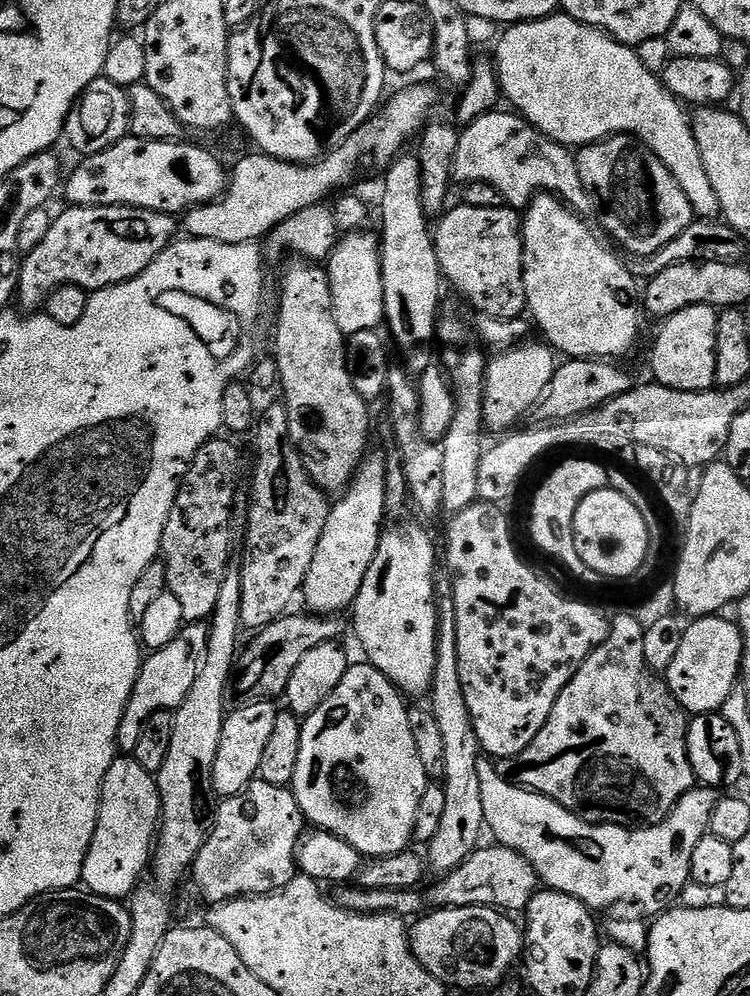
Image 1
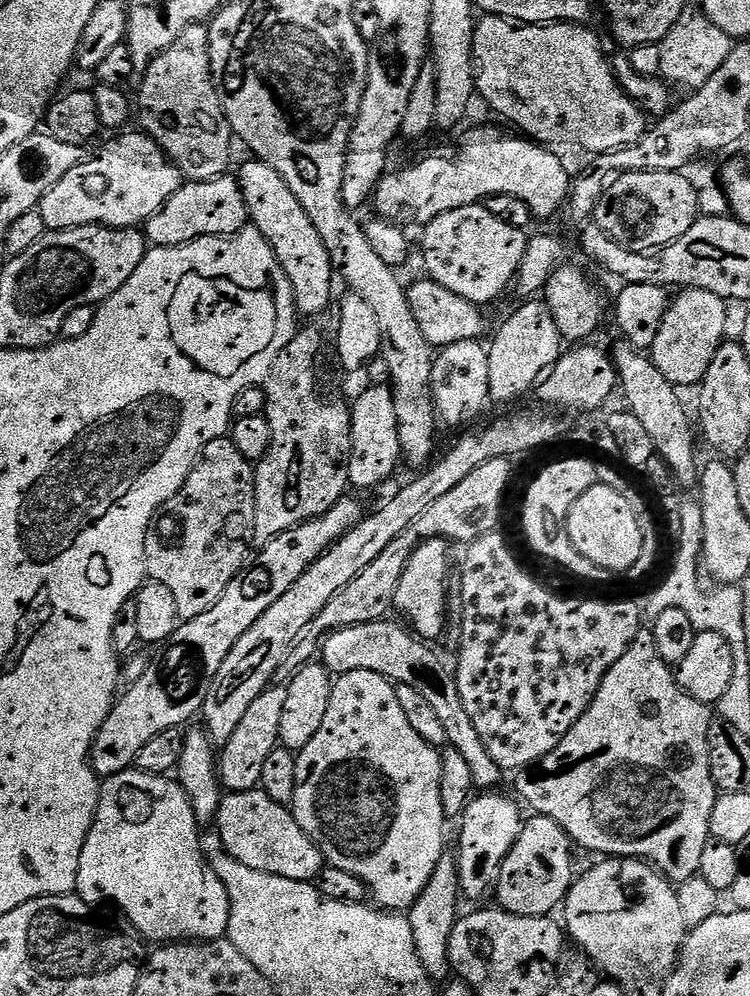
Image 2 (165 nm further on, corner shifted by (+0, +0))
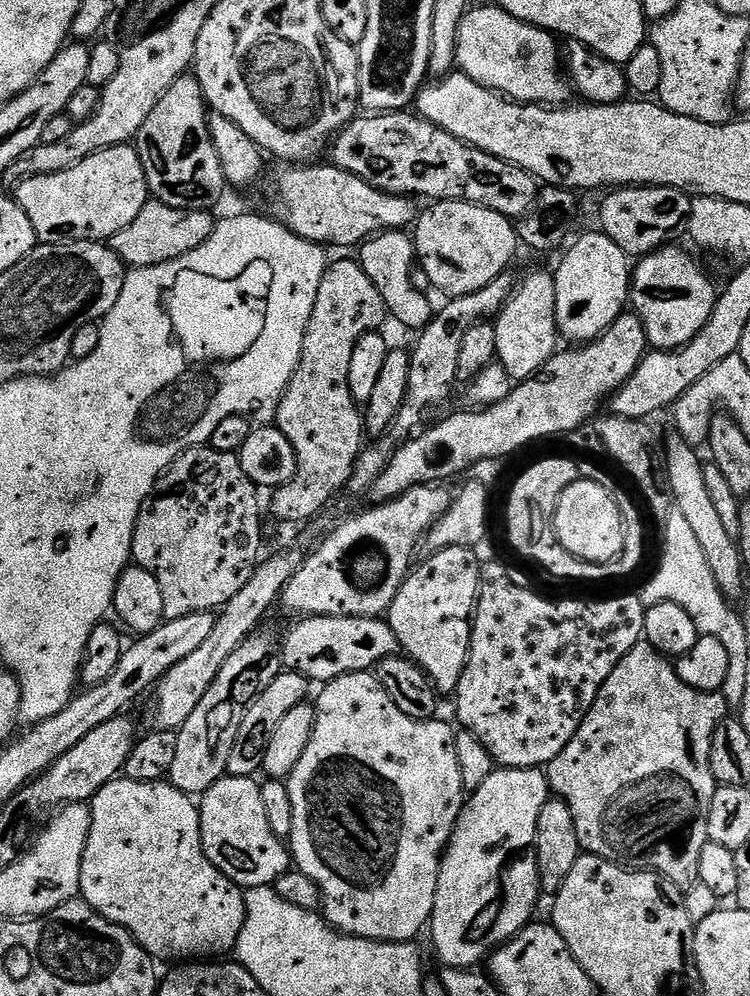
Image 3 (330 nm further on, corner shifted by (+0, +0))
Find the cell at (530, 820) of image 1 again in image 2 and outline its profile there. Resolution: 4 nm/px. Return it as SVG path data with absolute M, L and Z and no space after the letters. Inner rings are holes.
M392 618L366 622L362 626L346 626L332 632L322 645L322 663L329 672L343 674L354 670L370 670L382 674L396 684L405 684L418 690L422 698L428 699L430 707L438 714L442 727L446 730L447 747L458 750L462 759L470 765L470 778L480 790L492 790L502 777L502 770L490 758L486 742L474 730L474 721L462 706L462 694L458 694L453 669L444 665L444 660L435 652L431 643L413 634L403 623L395 624Z

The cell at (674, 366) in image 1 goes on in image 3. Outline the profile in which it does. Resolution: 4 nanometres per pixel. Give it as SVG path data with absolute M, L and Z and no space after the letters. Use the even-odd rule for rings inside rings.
M680 246L648 253L631 273L630 304L645 327L649 345L656 350L685 348L706 326L718 295L718 288L696 265L695 258L676 247Z

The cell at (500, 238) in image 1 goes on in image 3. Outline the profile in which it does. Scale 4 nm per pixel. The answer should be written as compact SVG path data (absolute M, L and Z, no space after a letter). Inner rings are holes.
M441 200L428 206L416 217L414 225L414 243L419 267L424 268L436 292L445 292L445 297L474 294L474 290L482 290L494 282L503 272L513 266L512 259L518 249L516 224L509 217L498 214L498 210L490 210L486 206L471 204L465 200Z

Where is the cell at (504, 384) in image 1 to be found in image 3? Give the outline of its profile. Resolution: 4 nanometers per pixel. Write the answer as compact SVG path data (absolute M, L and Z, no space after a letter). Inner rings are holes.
M532 272L519 281L504 311L495 317L496 360L513 381L530 380L543 372L550 358L558 351L558 329L555 308L555 275L549 272Z

